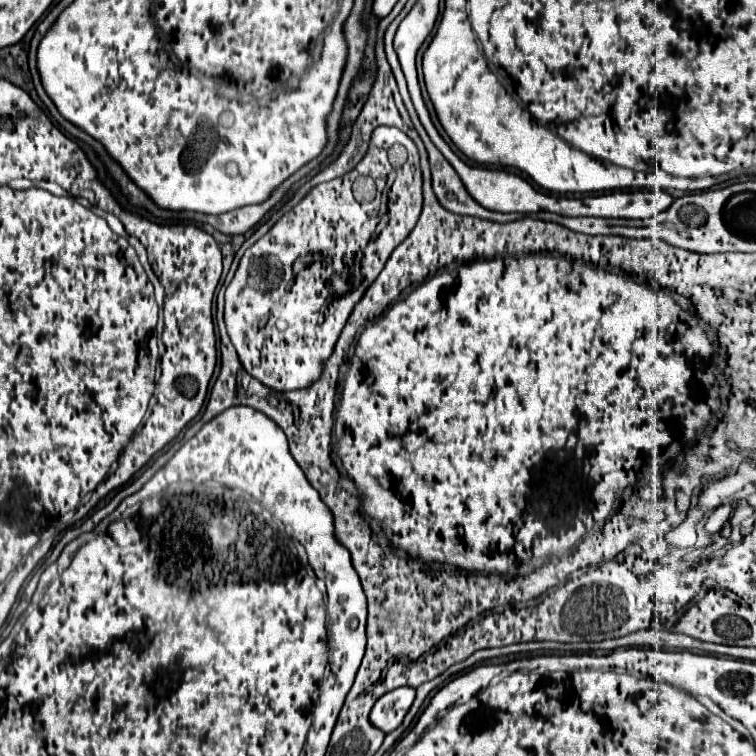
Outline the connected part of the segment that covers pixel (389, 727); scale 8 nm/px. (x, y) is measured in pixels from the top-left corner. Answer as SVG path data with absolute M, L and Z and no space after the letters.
M401 686L383 694L371 708L369 722L385 734L393 732L403 722L407 710L411 708L413 696L415 696L415 688L409 686Z

